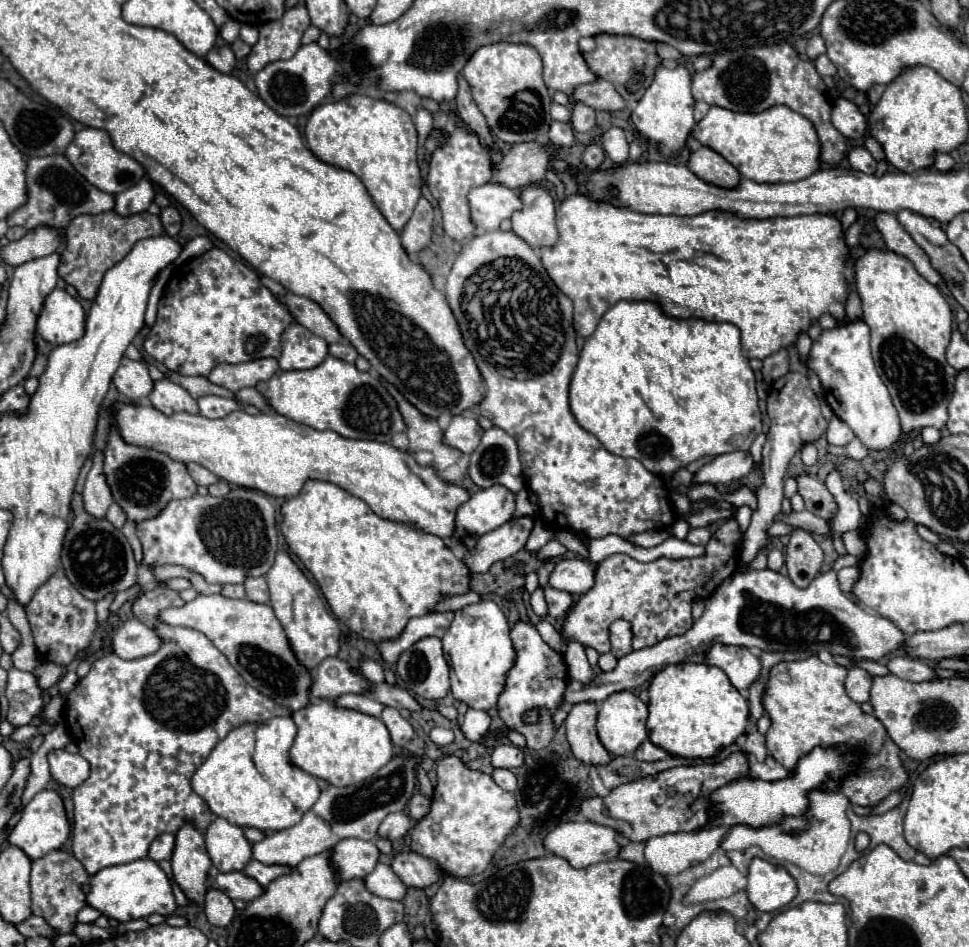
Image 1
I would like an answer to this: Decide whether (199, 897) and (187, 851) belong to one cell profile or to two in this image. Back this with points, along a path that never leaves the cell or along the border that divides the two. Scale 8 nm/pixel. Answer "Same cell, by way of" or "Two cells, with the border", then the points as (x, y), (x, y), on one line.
Same cell, by way of (183, 867)

